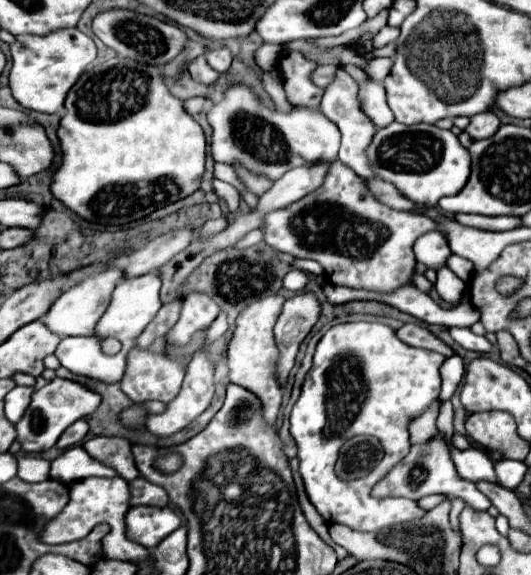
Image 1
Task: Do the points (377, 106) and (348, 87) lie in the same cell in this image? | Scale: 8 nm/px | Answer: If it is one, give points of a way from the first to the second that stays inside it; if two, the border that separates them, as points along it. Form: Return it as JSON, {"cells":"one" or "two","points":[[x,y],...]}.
{"cells":"two","points":[[342,66],[353,79],[358,80],[360,83],[363,111],[372,118],[377,128]]}

